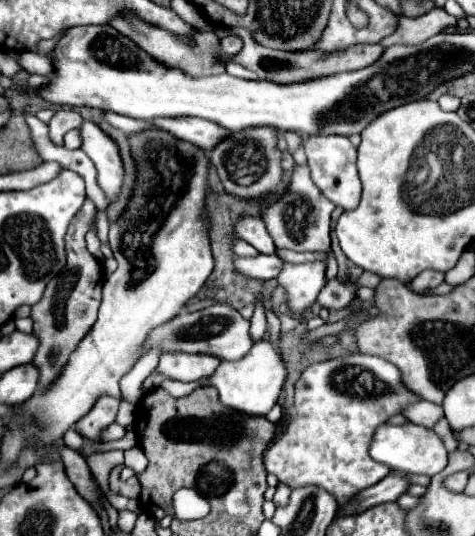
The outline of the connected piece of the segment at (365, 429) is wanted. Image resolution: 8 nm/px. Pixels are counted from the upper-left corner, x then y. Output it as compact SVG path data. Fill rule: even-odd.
M345 355L321 363L309 365L295 383L295 417L287 423L281 437L277 437L265 453L265 467L273 473L279 483L299 489L305 485L315 485L325 489L337 499L339 509L349 505L357 493L379 483L391 473L387 465L381 465L369 457L369 445L373 433L379 425L387 423L389 417L403 413L405 407L421 401L415 393L405 389L401 381L401 371L389 361L373 355Z

